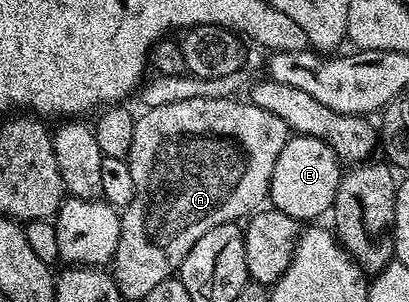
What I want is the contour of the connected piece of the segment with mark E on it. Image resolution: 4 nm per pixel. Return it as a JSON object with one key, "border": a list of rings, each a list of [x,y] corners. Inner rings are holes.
{"border":[[[295,134],[290,138],[283,142],[276,157],[268,199],[275,211],[288,213],[288,217],[299,221],[314,221],[317,215],[325,211],[327,214],[334,206],[340,178],[340,160],[328,144],[316,137]]]}

